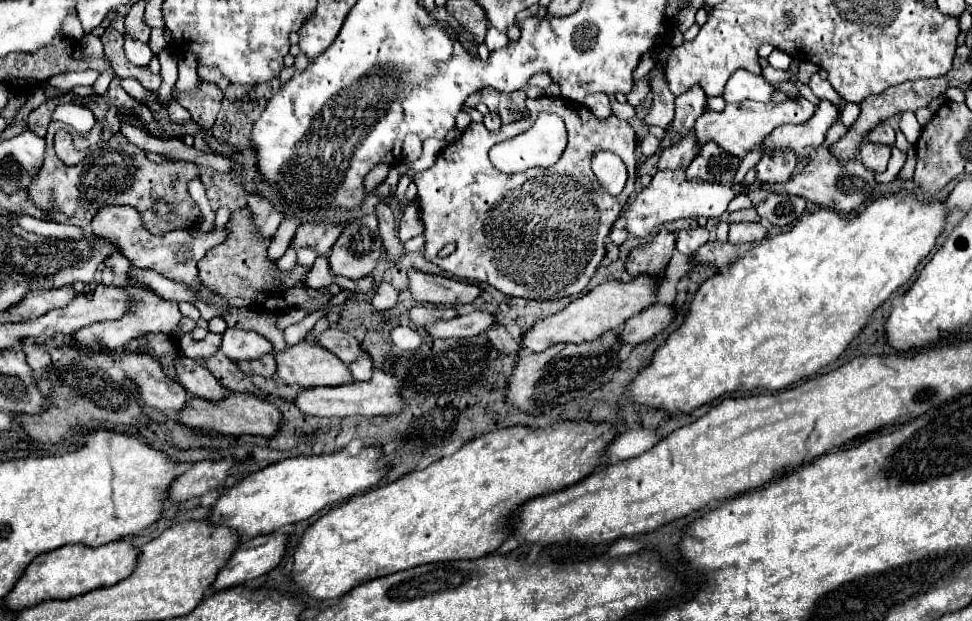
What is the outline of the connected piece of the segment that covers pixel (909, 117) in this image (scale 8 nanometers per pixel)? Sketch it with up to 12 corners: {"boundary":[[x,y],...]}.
{"boundary":[[903,113],[899,125],[911,145],[919,139],[921,125],[915,113]]}

